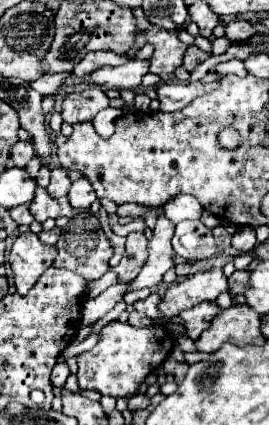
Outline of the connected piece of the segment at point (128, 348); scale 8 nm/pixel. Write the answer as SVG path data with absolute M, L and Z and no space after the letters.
M111 321L101 329L97 345L91 351L85 351L77 357L79 389L91 389L111 397L131 397L137 393L139 383L165 361L173 345L175 345L173 337L169 335L157 337L153 327L139 329L129 323Z

